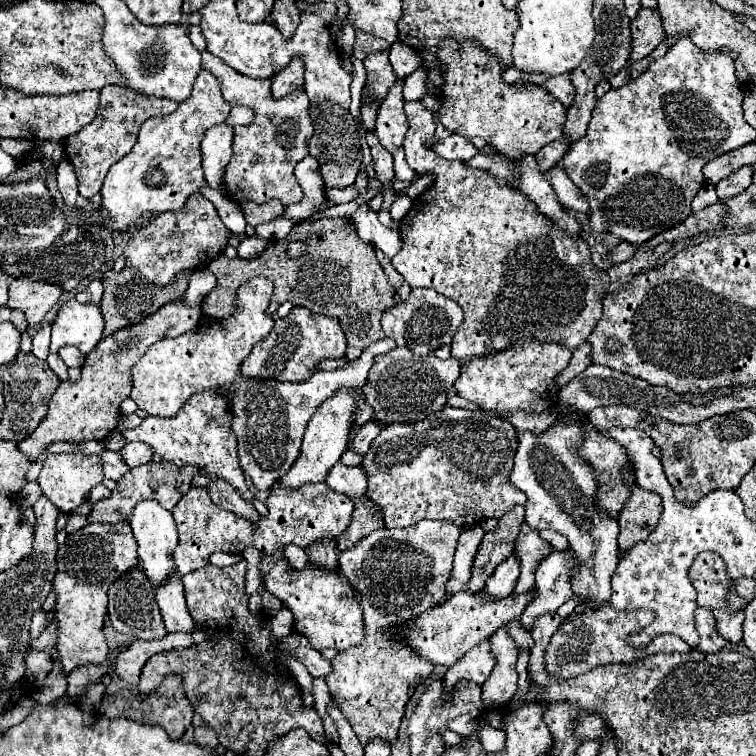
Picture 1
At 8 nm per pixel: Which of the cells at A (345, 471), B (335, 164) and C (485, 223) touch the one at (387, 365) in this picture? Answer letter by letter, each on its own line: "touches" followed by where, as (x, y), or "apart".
A: apart
B: apart
C: touches (457, 359)

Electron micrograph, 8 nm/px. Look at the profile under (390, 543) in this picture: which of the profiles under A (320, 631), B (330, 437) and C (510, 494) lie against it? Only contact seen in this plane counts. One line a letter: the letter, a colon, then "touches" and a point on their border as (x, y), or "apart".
A: touches (359, 606)
B: apart
C: touches (425, 519)

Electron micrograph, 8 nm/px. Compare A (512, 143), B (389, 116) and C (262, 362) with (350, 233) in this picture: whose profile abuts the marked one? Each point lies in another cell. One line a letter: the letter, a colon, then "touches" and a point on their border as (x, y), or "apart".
A: apart
B: apart
C: touches (329, 316)

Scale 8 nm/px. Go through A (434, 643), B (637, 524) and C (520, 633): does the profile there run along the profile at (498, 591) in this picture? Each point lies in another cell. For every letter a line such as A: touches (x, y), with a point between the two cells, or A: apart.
A: touches (495, 599)
B: apart
C: apart

